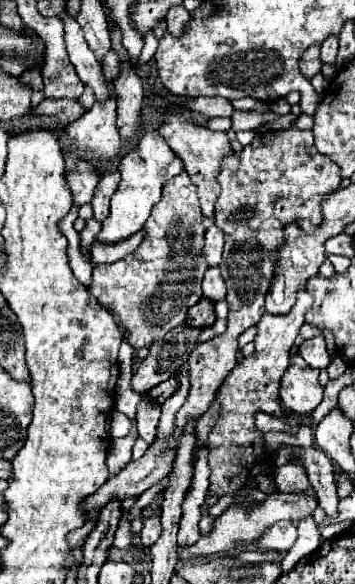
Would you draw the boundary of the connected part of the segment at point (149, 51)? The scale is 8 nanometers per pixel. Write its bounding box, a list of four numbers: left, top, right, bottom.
[130,33,158,65]

